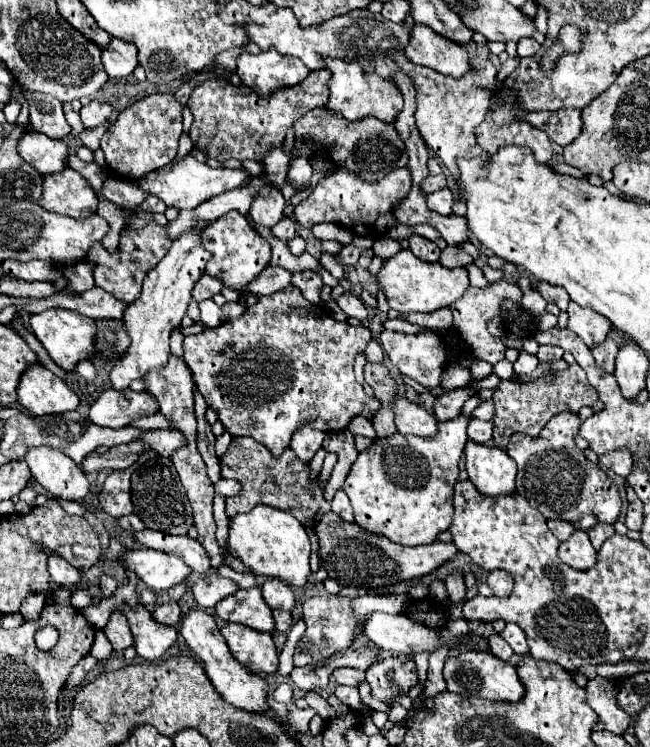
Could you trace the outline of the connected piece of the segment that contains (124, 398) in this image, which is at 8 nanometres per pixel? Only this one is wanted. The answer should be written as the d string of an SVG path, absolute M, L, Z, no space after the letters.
M104 390L100 398L90 406L90 420L98 426L122 428L142 416L158 412L158 400L148 392L126 390Z

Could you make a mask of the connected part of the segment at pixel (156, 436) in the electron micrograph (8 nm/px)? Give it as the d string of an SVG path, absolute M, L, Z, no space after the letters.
M156 430L156 432L150 432L150 434L146 434L146 436L142 436L140 438L142 442L146 442L146 444L150 444L160 456L164 456L164 458L172 458L172 454L180 448L180 446L184 446L186 444L186 436L182 436L180 432L176 432L176 430Z

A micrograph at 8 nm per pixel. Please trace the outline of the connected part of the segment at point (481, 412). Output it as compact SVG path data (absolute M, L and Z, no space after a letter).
M482 402L474 412L474 418L484 418L484 420L492 420L494 418L494 404L492 402Z

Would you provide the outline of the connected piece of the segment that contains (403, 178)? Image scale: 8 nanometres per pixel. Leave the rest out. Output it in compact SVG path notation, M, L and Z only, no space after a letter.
M336 168L332 174L324 176L316 184L314 192L302 204L294 208L294 220L302 228L312 228L314 224L320 222L332 222L346 228L354 236L382 238L388 232L388 228L396 224L396 218L392 214L394 198L398 198L398 202L404 200L410 188L412 188L412 180L408 168L398 168L374 184L366 180L358 180L358 176L354 176L354 172L350 172L348 168Z

